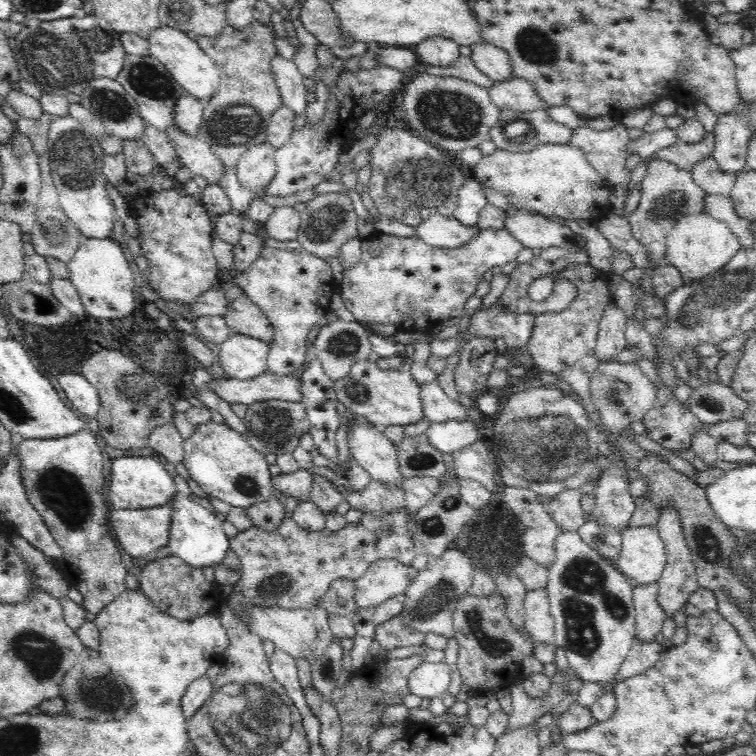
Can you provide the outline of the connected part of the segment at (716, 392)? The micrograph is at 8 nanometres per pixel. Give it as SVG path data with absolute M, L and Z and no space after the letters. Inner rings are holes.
M711 380L705 385L701 382L692 390L688 405L692 414L707 426L724 420L742 419L744 412L748 412L748 402L738 398L731 385Z

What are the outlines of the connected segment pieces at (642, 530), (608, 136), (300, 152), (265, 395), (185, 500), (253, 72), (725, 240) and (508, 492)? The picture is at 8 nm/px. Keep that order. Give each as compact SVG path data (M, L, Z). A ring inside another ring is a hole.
M654 526L628 527L623 533L617 569L634 585L659 582L666 566L666 547Z
M622 122L608 130L598 131L590 127L579 127L575 130L569 144L580 148L586 155L588 162L599 172L599 175L606 179L612 186L624 186L627 188L628 195L625 200L624 217L630 216L631 212L636 210L641 199L641 191L636 188L636 184L630 179L630 171L626 167L626 160L628 158L629 132Z
M380 64L377 67L368 68L368 70L339 74L336 88L332 88L329 91L326 110L321 121L314 126L306 122L301 129L297 129L292 133L292 138L284 146L281 146L275 152L277 172L274 178L272 178L272 182L268 184L266 194L286 198L286 196L292 196L292 194L296 194L300 190L312 189L314 186L318 186L320 182L327 180L328 174L334 170L338 162L338 156L340 156L342 149L349 148L355 142L354 130L358 126L358 120L367 110L375 111L377 108L380 108L384 98L393 90L402 88L402 76L402 71Z
M266 372L250 380L220 379L210 380L208 387L226 402L254 404L266 399L302 401L300 378L297 375L280 376Z
M179 492L166 504L170 504L176 511L171 518L169 543L167 544L168 548L171 548L171 554L180 557L193 567L214 567L220 564L226 552L231 549L231 540L226 536L223 522L216 517L216 514Z
M252 21L244 29L224 26L218 37L196 38L196 43L218 65L221 74L218 92L206 102L198 135L211 147L224 168L236 167L240 157L252 147L267 142L271 116L282 106L282 97L272 75L272 58L278 56L272 26Z
M707 212L684 216L666 239L665 263L672 264L687 282L712 275L724 268L742 247L727 222L714 219Z
M506 486L503 502L524 525L524 553L538 564L550 567L554 564L554 542L561 528L546 511L546 506L537 499L530 488Z

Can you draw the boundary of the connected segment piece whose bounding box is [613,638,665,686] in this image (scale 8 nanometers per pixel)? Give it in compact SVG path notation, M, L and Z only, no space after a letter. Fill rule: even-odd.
M635 638L634 644L626 655L620 670L614 675L613 686L616 686L619 681L626 680L626 678L652 668L660 660L664 649L663 644L656 643L654 640L643 642Z

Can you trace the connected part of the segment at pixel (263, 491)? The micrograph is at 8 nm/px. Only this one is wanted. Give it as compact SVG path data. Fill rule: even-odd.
M214 421L199 424L194 433L183 440L183 463L191 478L195 480L204 492L214 498L227 502L230 507L250 508L254 504L273 498L270 468L265 453L258 452L238 431L232 430L226 423Z

